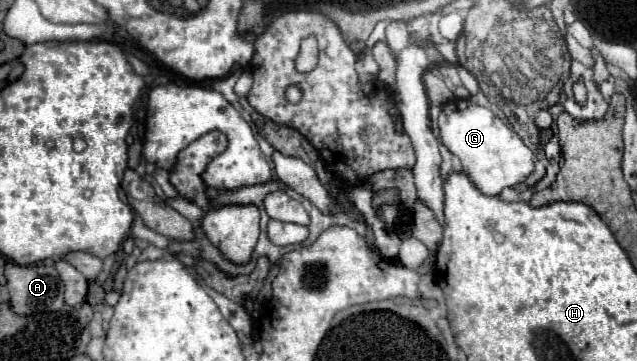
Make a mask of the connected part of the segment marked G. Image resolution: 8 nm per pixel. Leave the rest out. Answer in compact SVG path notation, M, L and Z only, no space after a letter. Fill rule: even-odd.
M453 99L441 109L439 139L459 157L463 173L483 195L499 195L503 189L523 183L533 173L533 151L521 141L523 132L507 125L491 109L479 107L471 99Z

